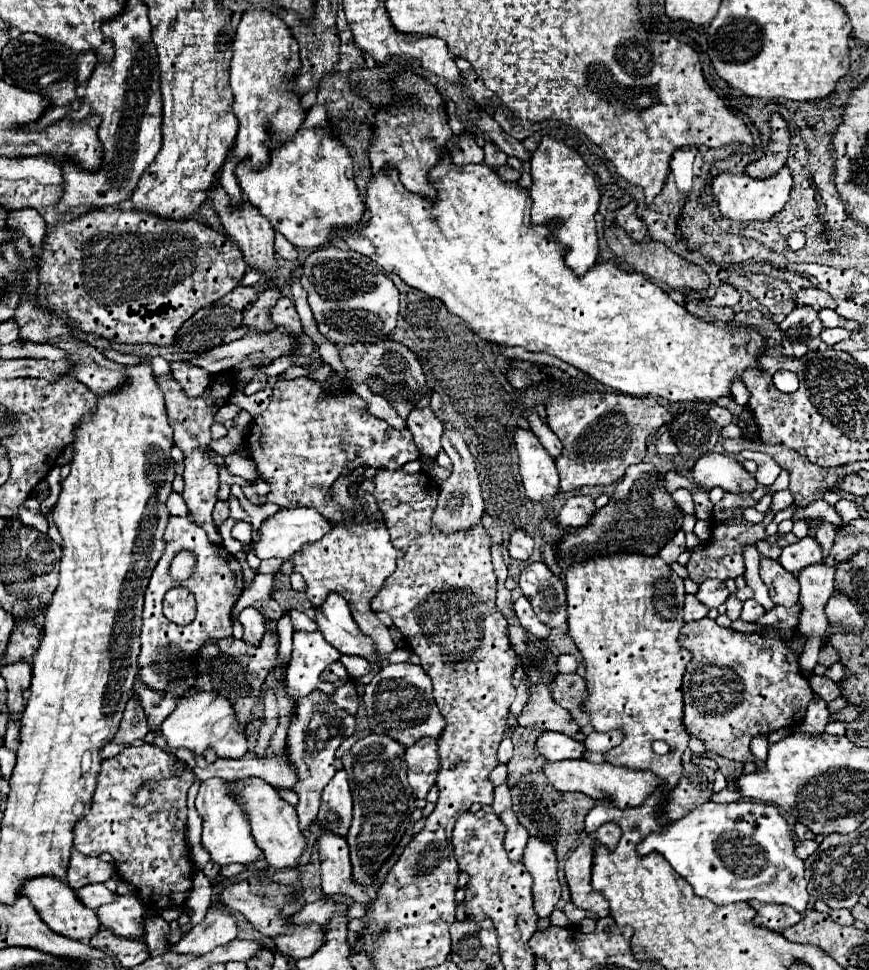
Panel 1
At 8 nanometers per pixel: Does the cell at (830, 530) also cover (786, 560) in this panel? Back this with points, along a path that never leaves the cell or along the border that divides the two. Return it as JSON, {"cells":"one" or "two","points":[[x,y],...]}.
{"cells":"two","points":[[813,534],[817,542],[819,542],[819,544],[821,544],[821,547],[823,548],[824,557]]}

